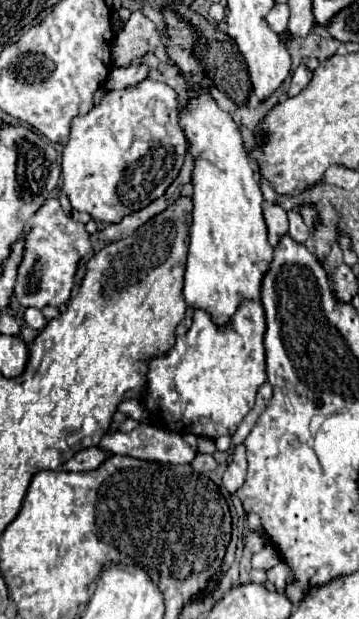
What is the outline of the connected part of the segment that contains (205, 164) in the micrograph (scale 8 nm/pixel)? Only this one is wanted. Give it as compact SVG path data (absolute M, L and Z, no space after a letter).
M177 16L177 24L167 24L163 40L167 56L179 68L187 86L199 92L199 96L189 98L187 106L179 110L179 126L185 132L195 164L191 174L193 222L189 230L185 302L191 308L207 310L213 320L223 326L243 298L259 298L261 278L273 258L263 220L263 196L239 126L229 112L217 106L211 94L211 84L197 58L197 32L193 24Z

